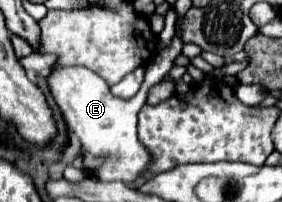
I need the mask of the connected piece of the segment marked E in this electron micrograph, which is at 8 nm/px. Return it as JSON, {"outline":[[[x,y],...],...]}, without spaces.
{"outline":[[[176,35],[168,49],[160,49],[150,59],[150,63],[148,63],[150,71],[146,71],[146,79],[144,79],[140,91],[128,101],[114,97],[110,93],[110,87],[106,85],[106,81],[86,67],[62,67],[62,69],[50,71],[48,85],[54,95],[54,101],[58,103],[58,107],[64,113],[70,133],[78,135],[82,149],[88,155],[102,161],[102,165],[98,167],[100,181],[120,181],[124,185],[132,185],[152,165],[152,153],[138,139],[138,127],[136,127],[138,113],[140,113],[140,107],[144,107],[144,103],[146,103],[144,95],[148,95],[150,87],[154,87],[156,83],[166,79],[166,75],[170,73],[170,69],[174,65],[174,59],[180,53],[182,53],[182,41]]]}

